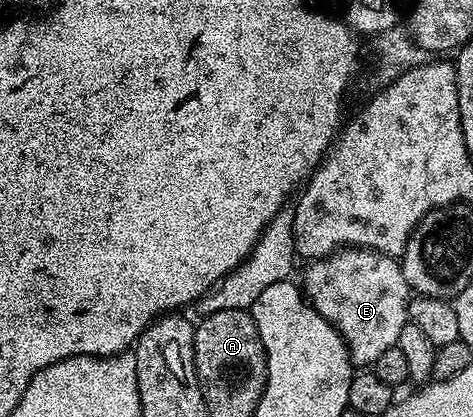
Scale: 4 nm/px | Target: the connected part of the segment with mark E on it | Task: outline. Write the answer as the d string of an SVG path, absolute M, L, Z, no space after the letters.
M341 248L327 258L317 258L309 261L304 270L302 289L309 304L320 315L335 326L336 331L348 346L348 357L360 368L371 367L390 348L396 344L398 336L402 336L402 328L408 320L408 299L410 291L400 262L379 254L377 250L362 250L359 248Z

